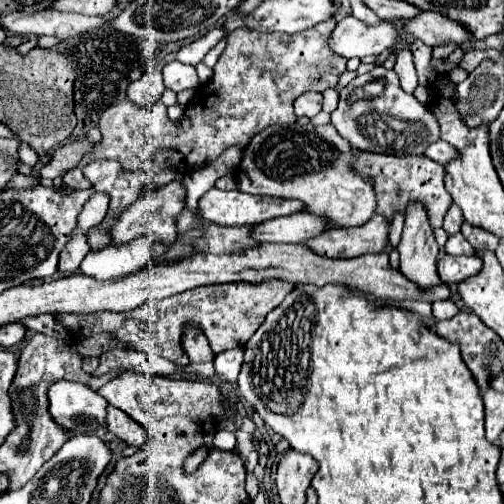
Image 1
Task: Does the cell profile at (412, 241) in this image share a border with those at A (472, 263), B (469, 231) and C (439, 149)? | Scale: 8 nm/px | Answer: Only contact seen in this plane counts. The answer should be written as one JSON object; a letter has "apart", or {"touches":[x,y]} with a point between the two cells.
{"A":{"touches":[437,272]},"B":"apart","C":"apart"}

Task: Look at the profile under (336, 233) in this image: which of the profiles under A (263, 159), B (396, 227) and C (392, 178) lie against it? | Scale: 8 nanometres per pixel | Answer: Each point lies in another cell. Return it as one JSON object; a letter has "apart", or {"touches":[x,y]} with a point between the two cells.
{"A":{"touches":[354,226]},"B":{"touches":[388,236]},"C":{"touches":[384,216]}}

